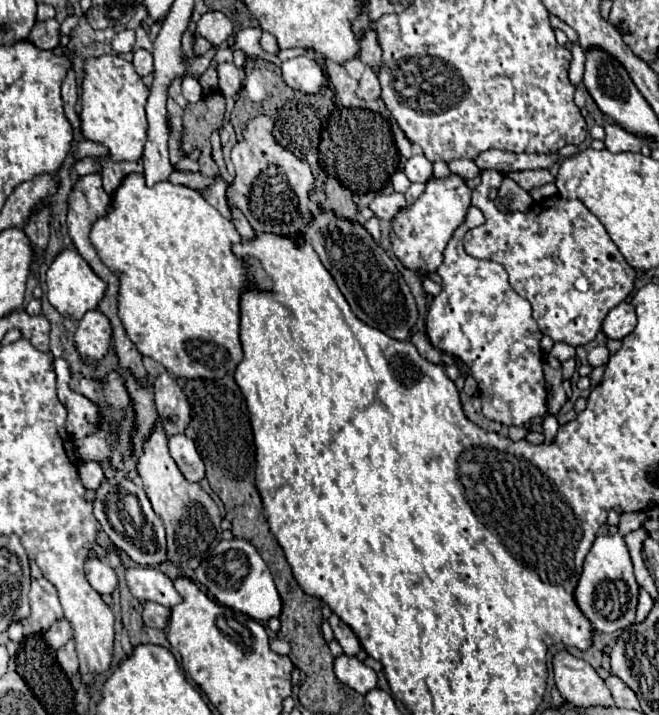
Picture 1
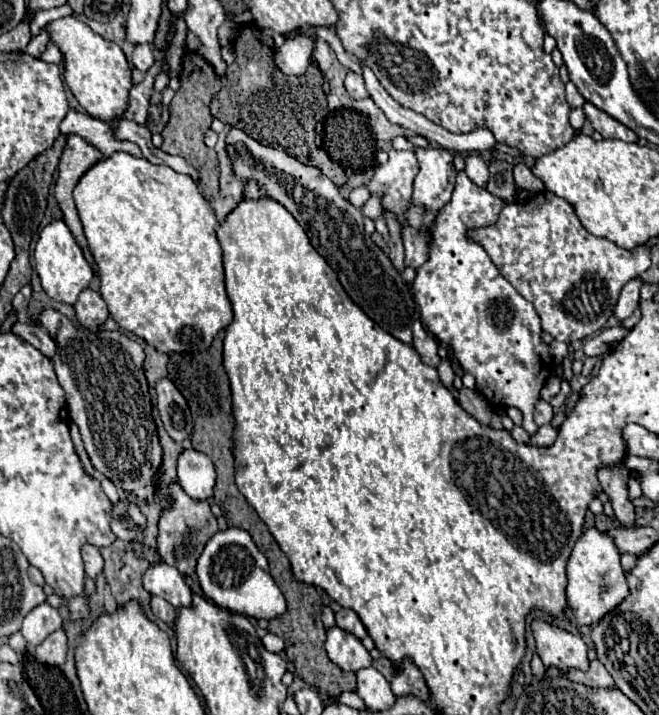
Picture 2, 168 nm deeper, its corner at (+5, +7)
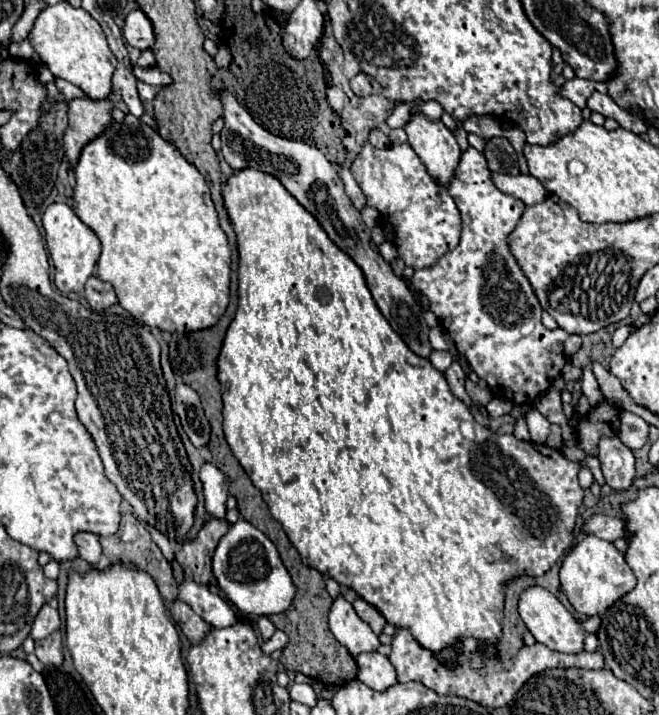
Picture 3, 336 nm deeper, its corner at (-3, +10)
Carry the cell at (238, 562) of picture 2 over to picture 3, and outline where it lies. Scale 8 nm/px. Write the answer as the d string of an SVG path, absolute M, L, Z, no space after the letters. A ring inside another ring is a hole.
M238 520L236 524L232 524L230 530L222 536L214 552L212 568L218 586L226 592L228 600L246 614L268 616L284 612L288 610L296 594L296 586L288 570L284 568L276 546L264 532L260 532L246 520Z

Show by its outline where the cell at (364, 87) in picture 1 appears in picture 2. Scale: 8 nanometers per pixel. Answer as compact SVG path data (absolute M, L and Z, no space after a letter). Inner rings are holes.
M348 73L346 81L344 81L344 87L346 87L348 95L354 97L354 99L364 99L364 97L368 97L368 91L366 91L366 87L364 87L364 79L362 79L362 75L358 75L358 73Z

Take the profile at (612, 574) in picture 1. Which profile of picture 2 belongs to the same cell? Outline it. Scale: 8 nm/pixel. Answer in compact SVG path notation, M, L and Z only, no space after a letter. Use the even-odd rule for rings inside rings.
M586 529L584 535L576 541L568 559L566 577L566 601L580 625L596 625L604 615L608 615L612 609L616 609L616 605L620 605L620 601L628 597L626 571L620 563L620 551L616 545L612 545L612 537L598 529Z

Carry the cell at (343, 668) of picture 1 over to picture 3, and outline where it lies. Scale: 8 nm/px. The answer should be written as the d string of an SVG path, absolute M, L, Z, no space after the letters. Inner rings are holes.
M342 594L332 600L328 618L332 634L340 644L350 650L352 656L358 656L362 652L374 652L380 646L378 636L372 634L370 626L360 620L354 606Z

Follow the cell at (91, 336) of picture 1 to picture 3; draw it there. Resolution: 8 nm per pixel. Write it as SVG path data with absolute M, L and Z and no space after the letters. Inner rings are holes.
M98 276L88 278L86 288L84 288L84 296L86 296L90 308L96 310L96 312L102 312L102 310L106 310L108 306L116 304L116 294L114 294L112 284L100 280Z

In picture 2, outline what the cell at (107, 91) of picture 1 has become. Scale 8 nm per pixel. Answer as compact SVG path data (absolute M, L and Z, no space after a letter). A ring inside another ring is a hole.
M62 17L58 21L52 21L46 25L46 31L64 55L66 85L70 87L78 103L86 109L86 113L104 123L122 117L128 111L128 93L132 89L132 69L122 49L114 41L106 41L96 35L76 17Z

